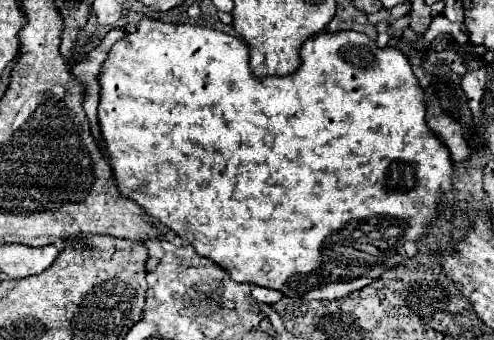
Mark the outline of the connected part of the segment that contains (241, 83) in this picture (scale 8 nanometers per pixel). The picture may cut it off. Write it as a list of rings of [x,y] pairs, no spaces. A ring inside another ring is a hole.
[[[142,21],[138,23],[136,33],[128,33],[124,39],[114,43],[98,75],[98,121],[120,195],[144,207],[148,215],[186,239],[196,253],[218,263],[234,281],[270,287],[298,301],[340,299],[370,285],[382,277],[382,273],[406,265],[410,257],[404,253],[404,243],[416,243],[428,235],[428,225],[438,219],[436,207],[442,187],[448,187],[448,193],[452,191],[454,171],[448,147],[426,125],[424,89],[412,73],[408,57],[396,47],[380,49],[376,41],[358,31],[322,31],[304,41],[300,47],[302,65],[292,75],[254,77],[248,67],[248,51],[250,47],[240,37],[208,27],[170,25],[160,21]]]

